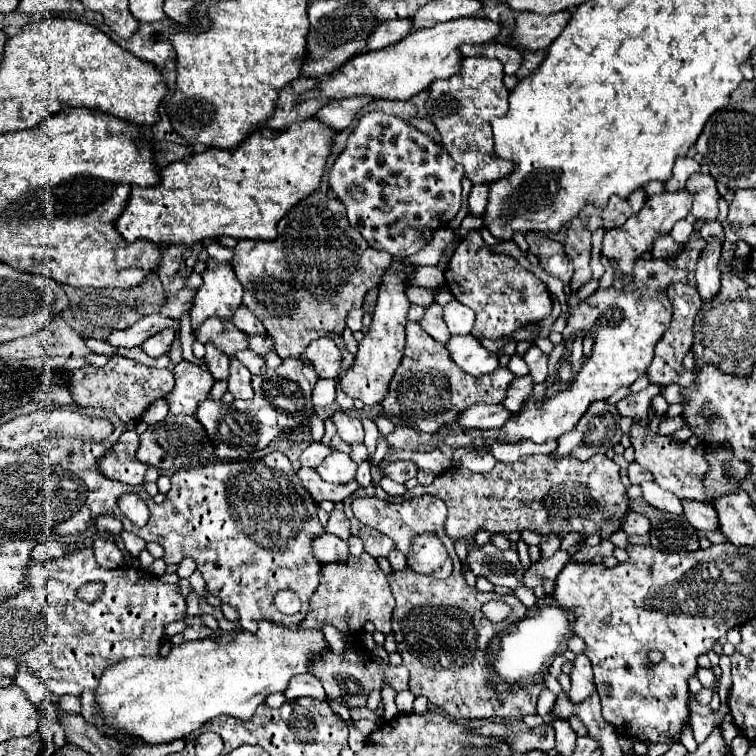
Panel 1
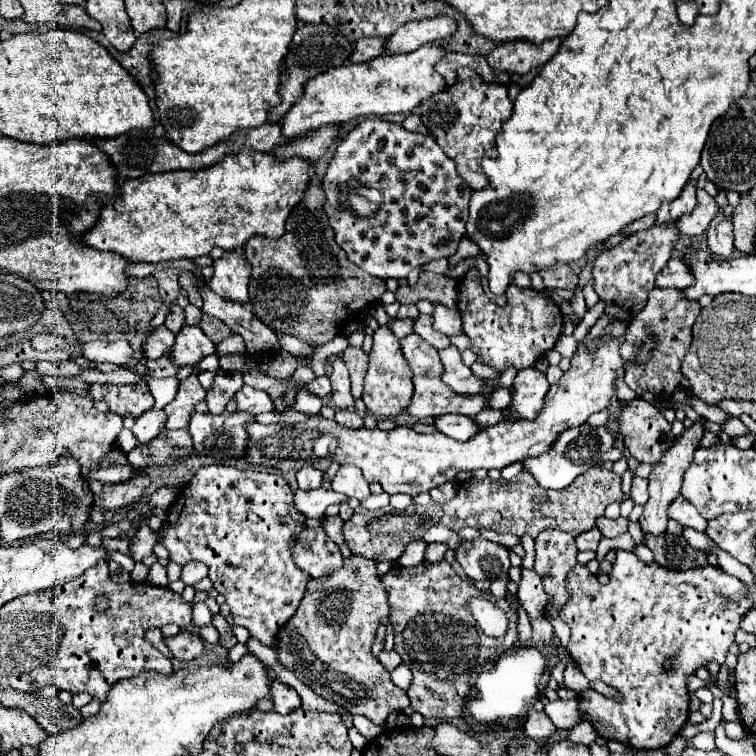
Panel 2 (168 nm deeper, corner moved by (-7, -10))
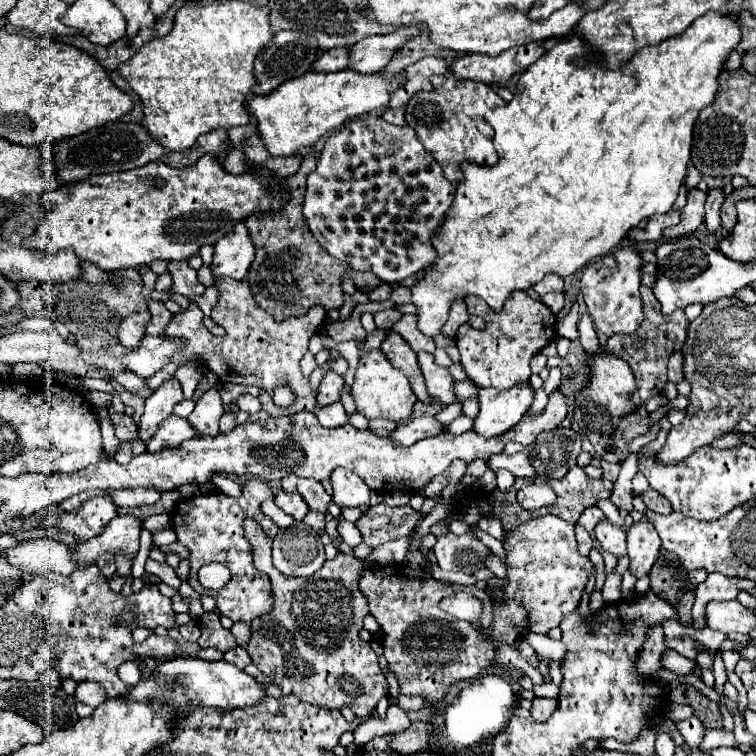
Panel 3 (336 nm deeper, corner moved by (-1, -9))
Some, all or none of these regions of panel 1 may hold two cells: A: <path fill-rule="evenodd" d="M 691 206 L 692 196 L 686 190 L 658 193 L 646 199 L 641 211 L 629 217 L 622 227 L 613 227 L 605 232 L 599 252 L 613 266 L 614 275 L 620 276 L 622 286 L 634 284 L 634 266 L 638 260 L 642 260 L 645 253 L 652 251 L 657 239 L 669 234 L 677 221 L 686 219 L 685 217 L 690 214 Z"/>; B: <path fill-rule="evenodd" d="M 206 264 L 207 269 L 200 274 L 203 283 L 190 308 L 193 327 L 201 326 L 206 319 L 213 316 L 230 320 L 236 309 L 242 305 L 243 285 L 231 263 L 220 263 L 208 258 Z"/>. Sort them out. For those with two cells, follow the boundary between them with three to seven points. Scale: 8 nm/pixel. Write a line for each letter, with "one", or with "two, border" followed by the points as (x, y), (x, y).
A: one
B: one

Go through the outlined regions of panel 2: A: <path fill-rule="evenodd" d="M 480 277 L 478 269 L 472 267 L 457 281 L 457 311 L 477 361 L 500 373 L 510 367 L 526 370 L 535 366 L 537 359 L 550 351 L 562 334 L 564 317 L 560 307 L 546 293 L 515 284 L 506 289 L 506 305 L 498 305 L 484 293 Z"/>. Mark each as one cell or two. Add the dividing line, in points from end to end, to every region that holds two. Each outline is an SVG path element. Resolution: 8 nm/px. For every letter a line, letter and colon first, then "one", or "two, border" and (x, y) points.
A: one

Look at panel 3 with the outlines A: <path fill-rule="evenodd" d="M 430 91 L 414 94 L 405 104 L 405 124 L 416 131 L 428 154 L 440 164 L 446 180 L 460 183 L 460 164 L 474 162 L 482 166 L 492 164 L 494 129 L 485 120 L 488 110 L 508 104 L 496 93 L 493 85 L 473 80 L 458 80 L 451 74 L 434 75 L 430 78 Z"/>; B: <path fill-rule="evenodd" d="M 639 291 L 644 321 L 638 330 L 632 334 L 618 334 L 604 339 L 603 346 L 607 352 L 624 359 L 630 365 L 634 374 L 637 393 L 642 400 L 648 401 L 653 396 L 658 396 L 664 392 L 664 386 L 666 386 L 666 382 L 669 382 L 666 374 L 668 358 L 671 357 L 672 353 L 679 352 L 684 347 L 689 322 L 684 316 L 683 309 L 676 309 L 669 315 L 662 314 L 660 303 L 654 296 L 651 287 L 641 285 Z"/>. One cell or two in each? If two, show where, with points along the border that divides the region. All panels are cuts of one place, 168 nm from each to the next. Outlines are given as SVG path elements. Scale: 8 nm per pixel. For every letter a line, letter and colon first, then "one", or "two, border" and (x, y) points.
A: one
B: one

